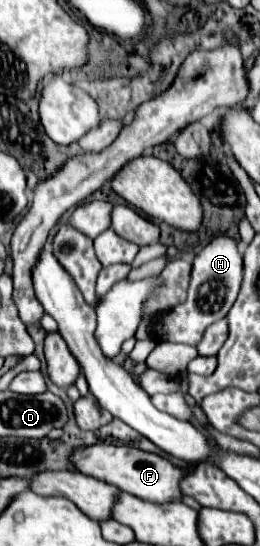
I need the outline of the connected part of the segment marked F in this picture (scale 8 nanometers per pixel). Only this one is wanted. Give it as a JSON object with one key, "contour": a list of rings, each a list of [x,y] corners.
{"contour":[[[106,444],[90,446],[90,450],[82,450],[82,454],[78,454],[78,470],[102,482],[110,482],[112,486],[118,486],[122,492],[138,496],[146,502],[156,502],[156,504],[180,502],[184,496],[180,488],[180,482],[186,476],[184,468],[174,466],[170,460],[158,454],[144,452],[132,446],[106,446]]]}

